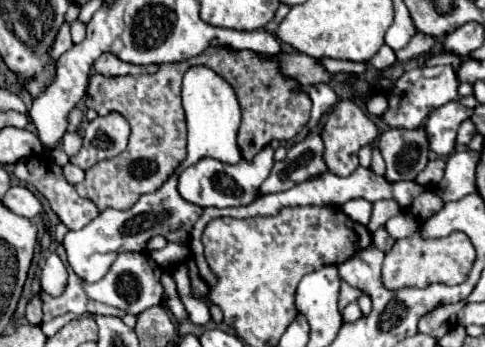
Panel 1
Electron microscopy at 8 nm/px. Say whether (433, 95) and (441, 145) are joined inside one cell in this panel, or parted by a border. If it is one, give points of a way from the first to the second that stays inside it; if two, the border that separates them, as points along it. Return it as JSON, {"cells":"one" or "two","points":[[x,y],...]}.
{"cells":"two","points":[[422,126],[423,122],[425,122],[427,116],[430,114],[430,111],[432,109],[441,107],[442,105],[449,103],[450,101],[458,100]]}

